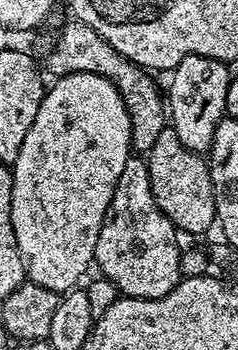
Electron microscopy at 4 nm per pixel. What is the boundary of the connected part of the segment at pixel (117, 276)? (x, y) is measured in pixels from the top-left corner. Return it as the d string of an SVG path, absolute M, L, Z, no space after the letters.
M133 154L125 162L125 170L121 170L121 178L117 178L117 186L113 190L113 198L109 202L109 210L105 214L105 223L101 226L101 234L95 247L95 264L106 279L112 280L123 296L135 296L139 300L152 300L169 294L179 285L180 237L177 235L175 223L159 209L153 198L153 190L149 186L149 170L147 161L142 155Z

